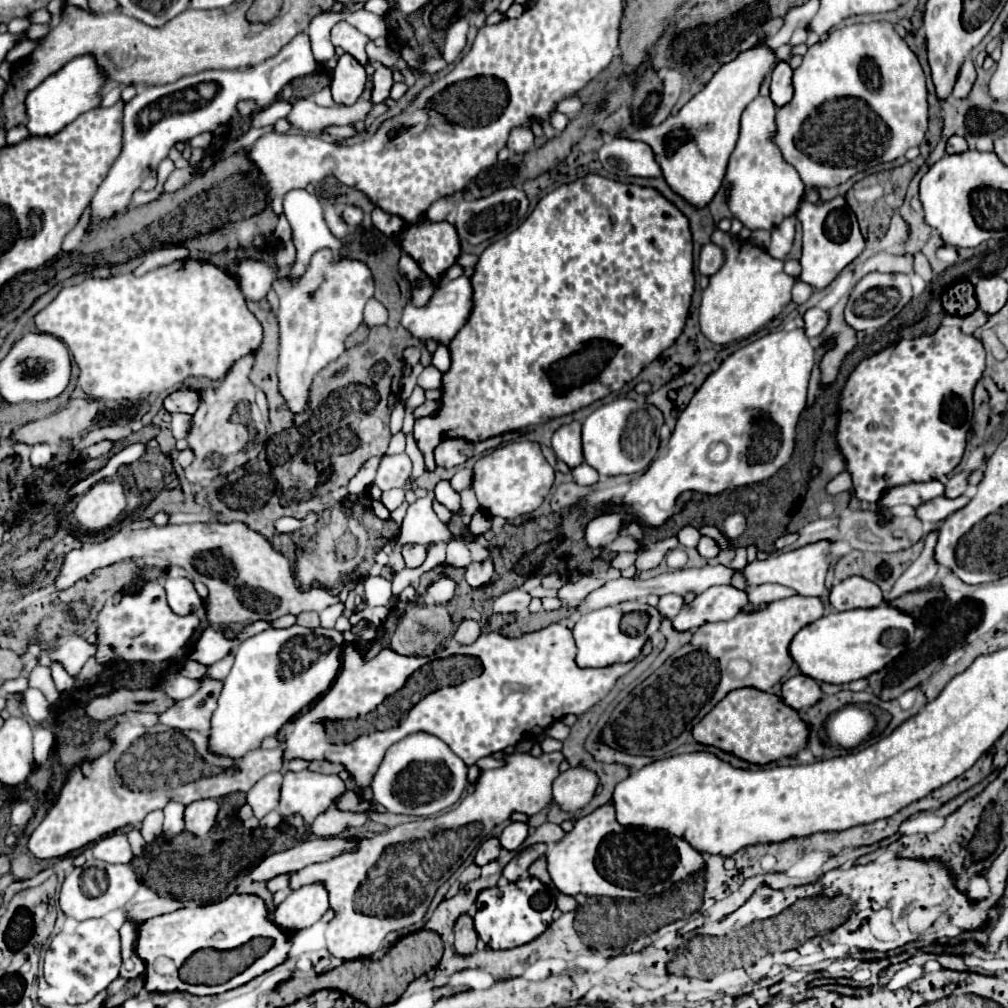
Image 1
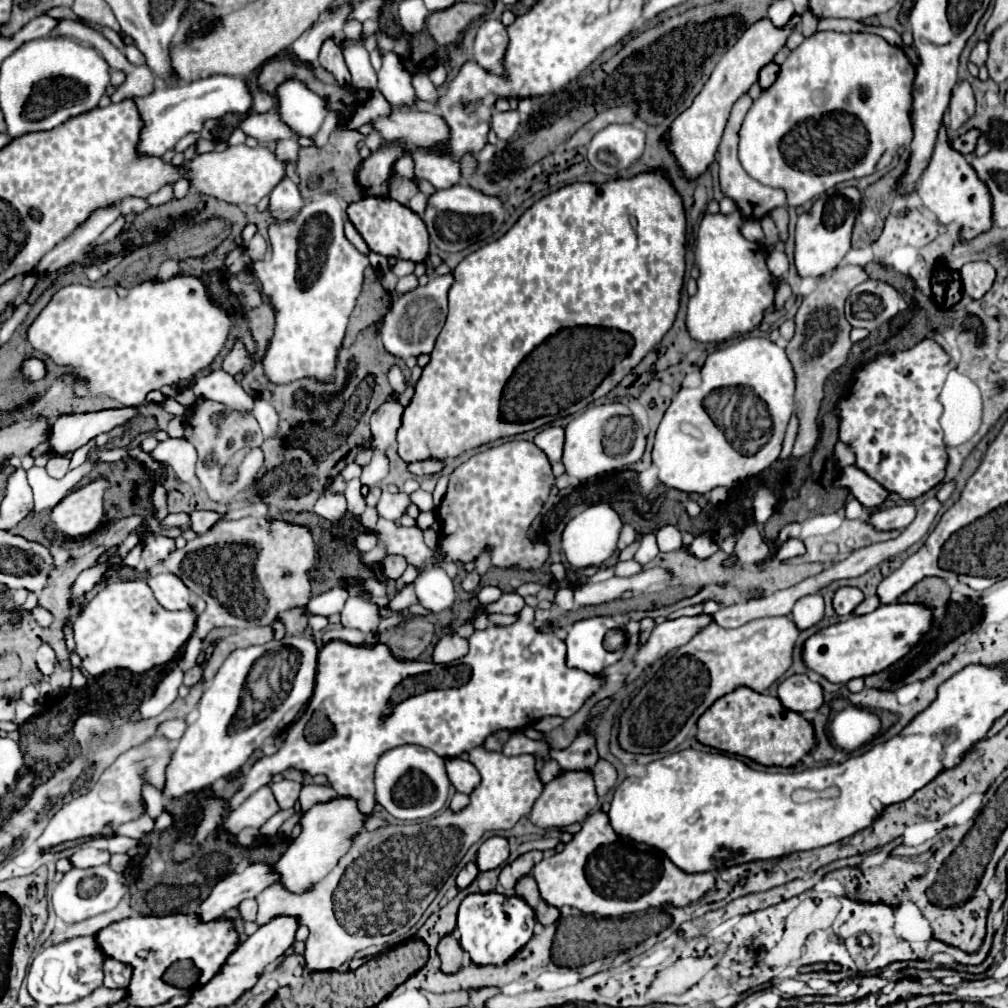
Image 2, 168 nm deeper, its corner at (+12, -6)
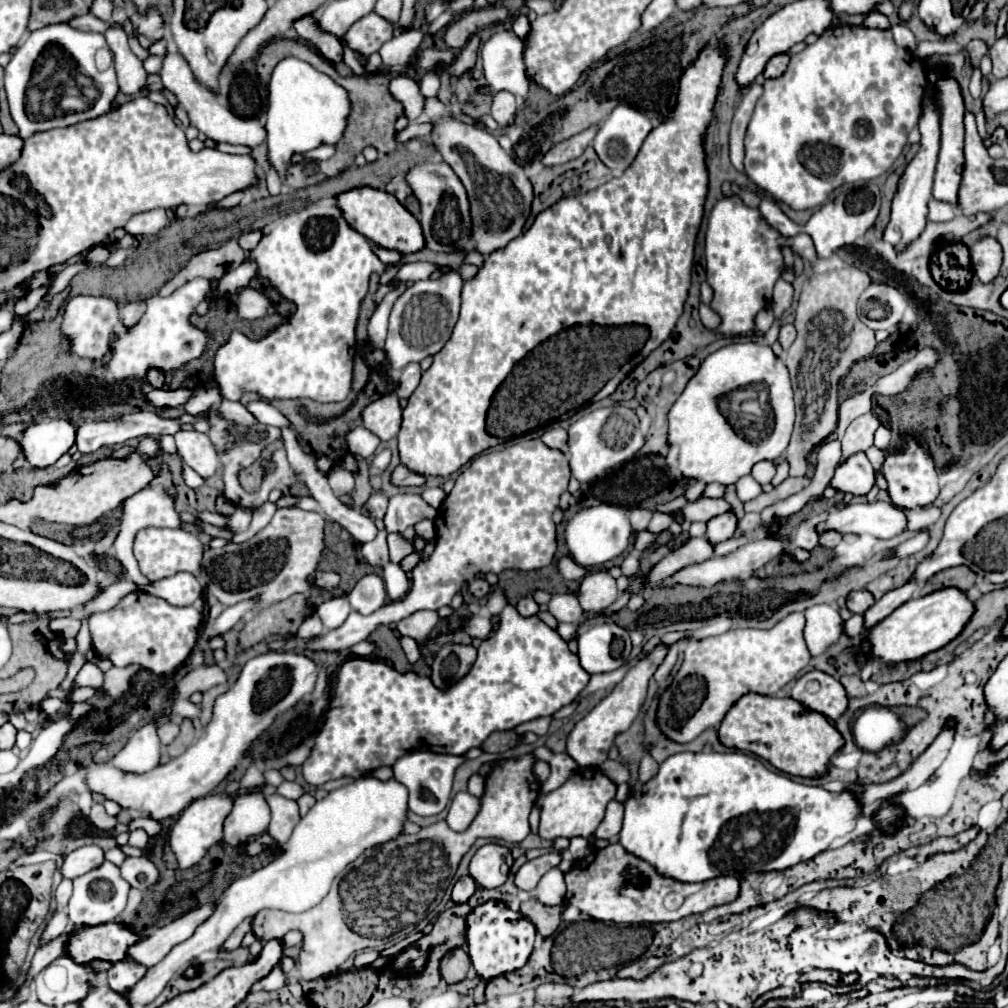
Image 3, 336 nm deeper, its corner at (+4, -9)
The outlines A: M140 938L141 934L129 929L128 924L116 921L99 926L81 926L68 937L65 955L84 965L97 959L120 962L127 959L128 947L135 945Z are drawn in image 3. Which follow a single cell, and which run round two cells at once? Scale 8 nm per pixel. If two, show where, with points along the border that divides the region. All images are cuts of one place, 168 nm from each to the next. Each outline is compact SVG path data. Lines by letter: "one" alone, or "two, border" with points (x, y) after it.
A: one

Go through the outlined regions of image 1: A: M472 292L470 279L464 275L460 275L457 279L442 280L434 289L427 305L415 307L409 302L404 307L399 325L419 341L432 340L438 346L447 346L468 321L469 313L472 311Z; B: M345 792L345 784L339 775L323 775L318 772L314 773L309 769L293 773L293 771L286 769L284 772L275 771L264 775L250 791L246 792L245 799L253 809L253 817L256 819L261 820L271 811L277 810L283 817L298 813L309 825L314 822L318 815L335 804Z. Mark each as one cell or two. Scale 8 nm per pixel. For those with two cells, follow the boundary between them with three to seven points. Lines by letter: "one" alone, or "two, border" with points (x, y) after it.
A: one
B: two, border (283, 772), (280, 791), (277, 809)

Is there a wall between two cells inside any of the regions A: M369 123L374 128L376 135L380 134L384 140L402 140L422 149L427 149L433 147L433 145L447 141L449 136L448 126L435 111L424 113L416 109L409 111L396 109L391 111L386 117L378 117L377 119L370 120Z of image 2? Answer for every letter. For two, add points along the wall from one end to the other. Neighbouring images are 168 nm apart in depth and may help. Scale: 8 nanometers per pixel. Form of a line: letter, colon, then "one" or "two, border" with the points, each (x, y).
A: one

